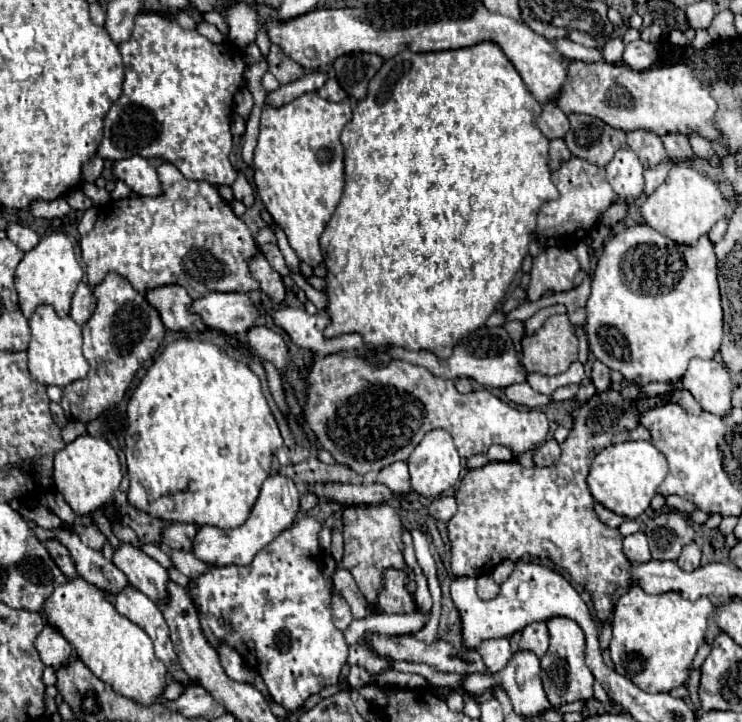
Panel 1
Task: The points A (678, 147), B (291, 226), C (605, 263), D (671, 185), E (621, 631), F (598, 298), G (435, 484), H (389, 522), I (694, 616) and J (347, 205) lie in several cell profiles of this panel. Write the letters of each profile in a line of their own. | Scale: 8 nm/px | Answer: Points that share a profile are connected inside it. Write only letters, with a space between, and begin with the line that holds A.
A
B
C F
D
E I
G
H
J

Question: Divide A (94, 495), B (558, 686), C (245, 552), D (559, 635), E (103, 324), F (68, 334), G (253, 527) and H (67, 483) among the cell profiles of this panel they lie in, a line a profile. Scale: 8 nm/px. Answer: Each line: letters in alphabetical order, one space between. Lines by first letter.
A H
B D
C G
E
F

